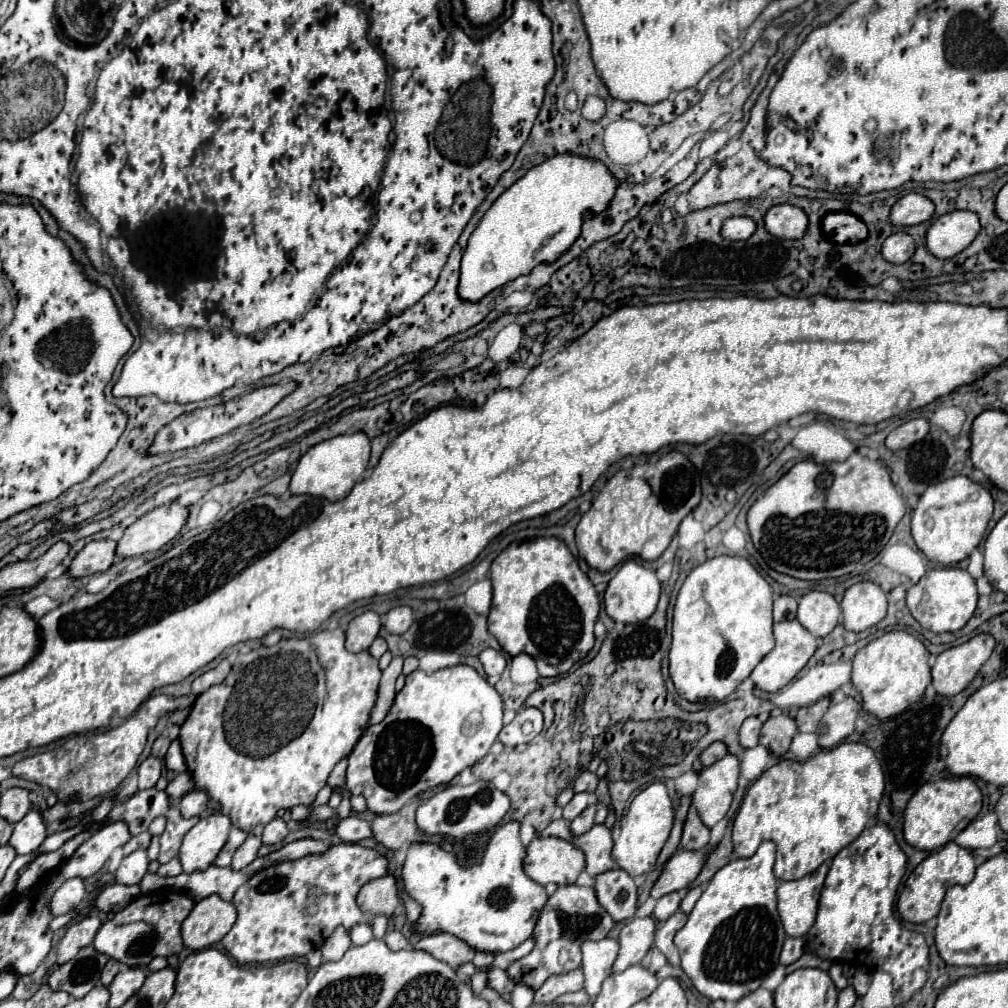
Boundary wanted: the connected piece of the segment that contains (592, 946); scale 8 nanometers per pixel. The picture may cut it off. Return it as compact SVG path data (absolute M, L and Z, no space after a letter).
M613 938L605 940L585 940L581 944L583 952L583 974L585 974L585 992L595 998L601 990L601 982L611 974L611 966L617 958L619 944Z

